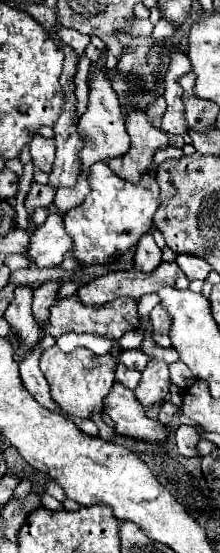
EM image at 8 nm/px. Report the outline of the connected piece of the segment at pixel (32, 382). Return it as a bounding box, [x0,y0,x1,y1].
[20,350,62,412]

